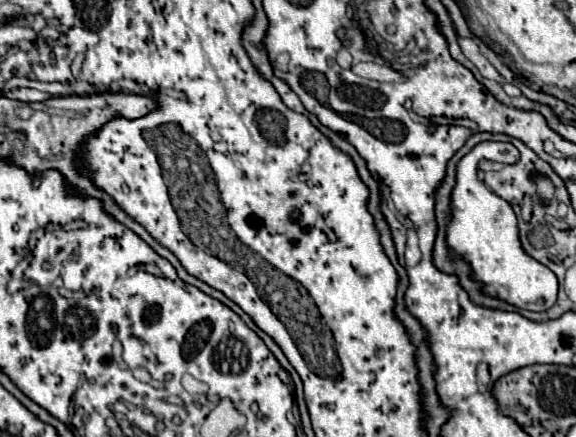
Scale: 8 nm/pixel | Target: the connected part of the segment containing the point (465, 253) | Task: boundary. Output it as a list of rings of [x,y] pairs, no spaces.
[[[479,142],[457,162],[455,186],[451,192],[451,218],[447,224],[447,232],[451,232],[451,252],[469,264],[483,294],[505,300],[521,310],[547,310],[557,300],[557,276],[523,250],[517,216],[509,202],[483,188],[483,182],[477,178],[477,164],[481,158],[513,164],[519,158],[519,150],[511,142]]]

